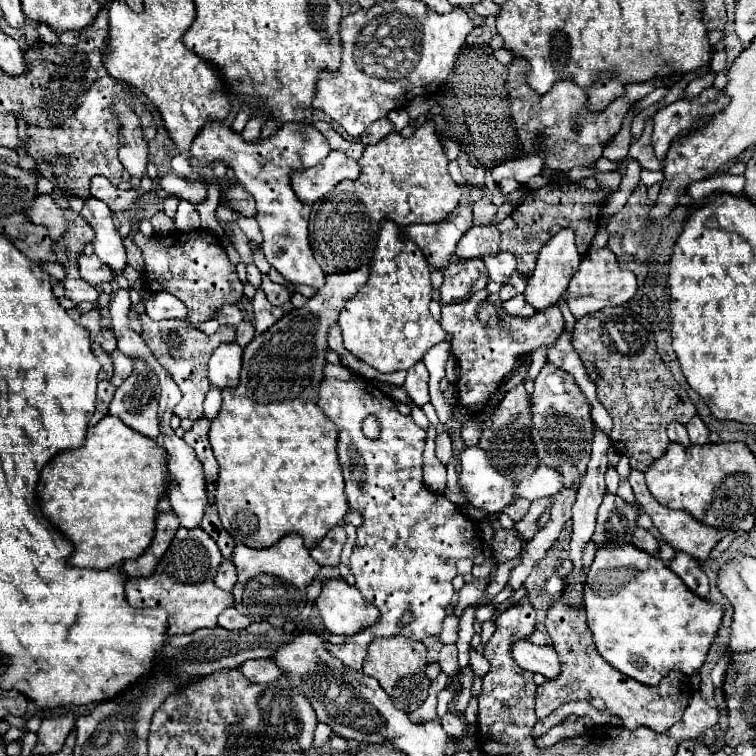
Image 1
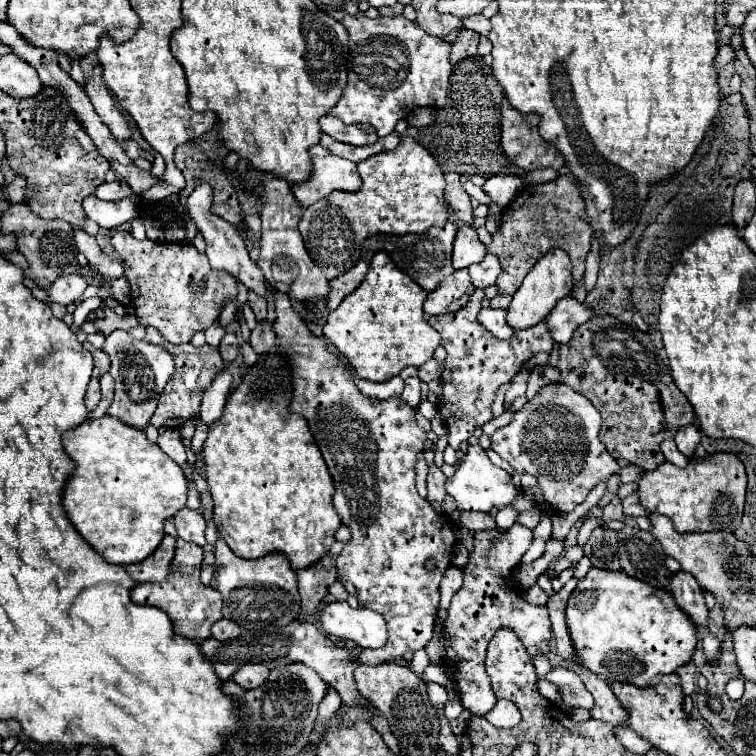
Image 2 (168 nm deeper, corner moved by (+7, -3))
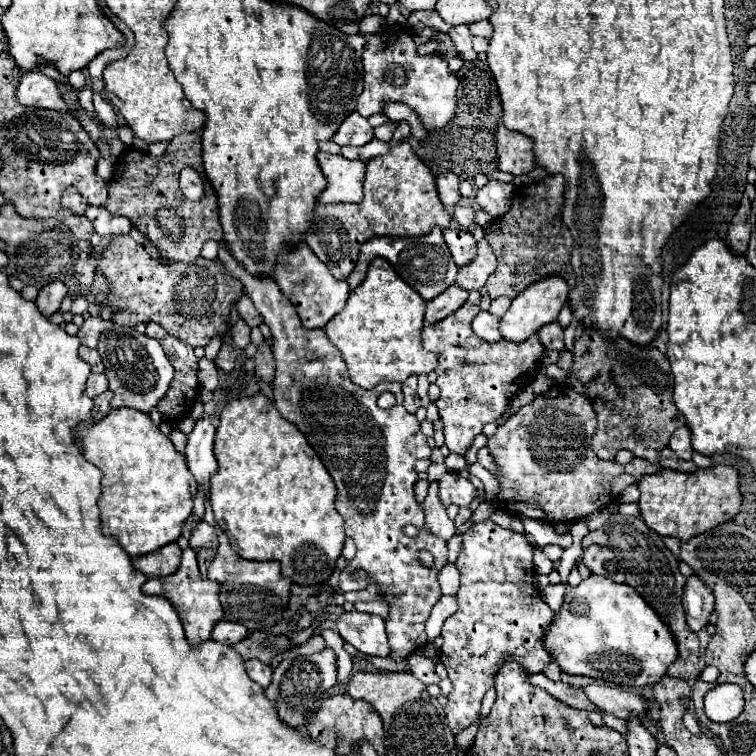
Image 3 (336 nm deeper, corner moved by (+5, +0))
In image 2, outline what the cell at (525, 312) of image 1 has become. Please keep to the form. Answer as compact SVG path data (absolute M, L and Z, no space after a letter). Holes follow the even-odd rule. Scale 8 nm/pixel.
M483 308L479 312L479 322L497 338L511 338L515 334L507 324L507 310L503 308Z

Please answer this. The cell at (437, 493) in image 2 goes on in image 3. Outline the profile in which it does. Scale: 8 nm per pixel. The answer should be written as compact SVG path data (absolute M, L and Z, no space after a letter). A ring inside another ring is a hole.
M437 483L429 485L429 493L425 497L423 509L425 509L425 529L429 529L429 533L433 533L435 537L449 541L455 535L455 523L447 517L445 507L439 501Z

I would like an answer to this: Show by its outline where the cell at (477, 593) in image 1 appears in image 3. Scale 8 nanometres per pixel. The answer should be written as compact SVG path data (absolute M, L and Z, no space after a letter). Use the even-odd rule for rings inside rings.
M493 521L475 523L463 535L455 567L461 575L457 591L459 611L449 617L441 629L445 639L441 663L453 683L445 705L447 723L453 733L461 733L479 717L483 695L493 687L493 677L507 659L517 661L529 675L543 673L553 661L551 655L545 653L541 639L555 613L535 587L529 541L511 529L503 529Z

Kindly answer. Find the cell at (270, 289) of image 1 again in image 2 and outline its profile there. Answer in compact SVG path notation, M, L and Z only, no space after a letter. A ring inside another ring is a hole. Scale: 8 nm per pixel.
M249 292L249 304L251 304L257 320L265 320L267 318L267 300L263 296L259 296L257 292Z

